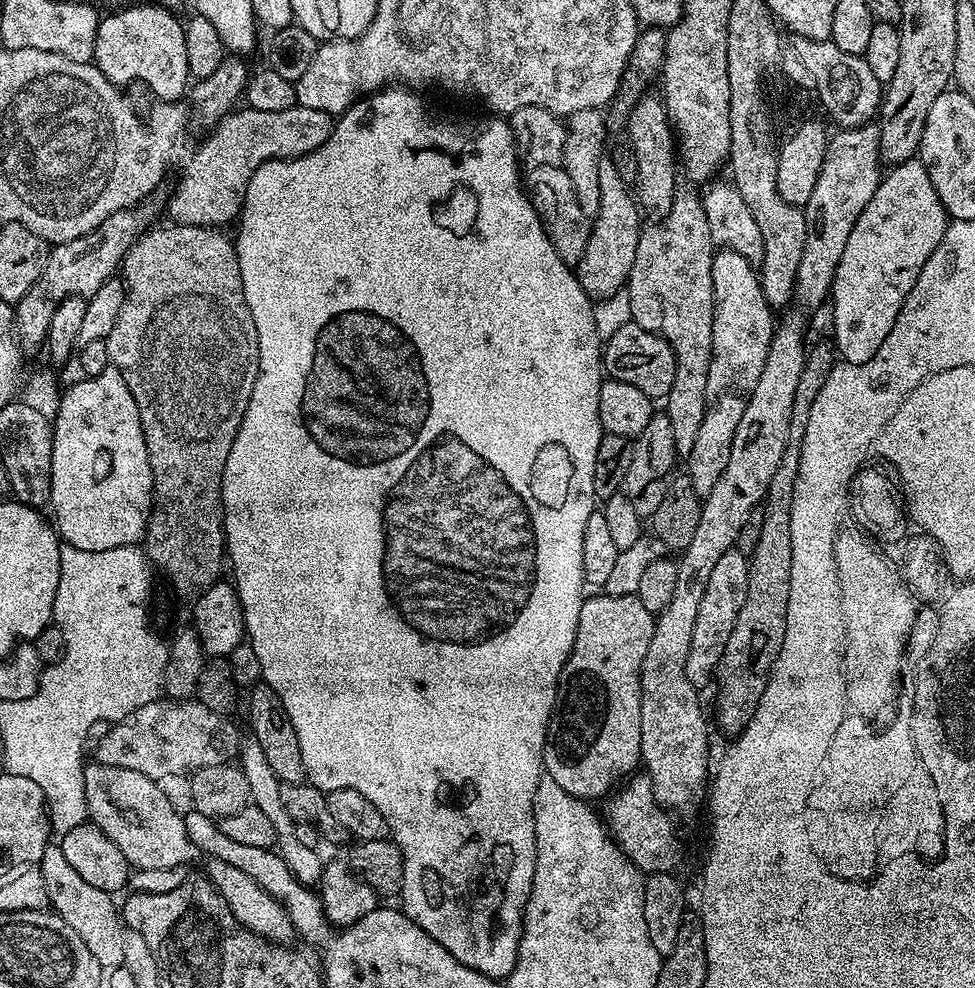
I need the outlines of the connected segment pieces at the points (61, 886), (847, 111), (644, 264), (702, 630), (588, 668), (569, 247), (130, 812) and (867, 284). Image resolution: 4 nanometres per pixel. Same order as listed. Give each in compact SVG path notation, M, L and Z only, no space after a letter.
M49 843L48 849L42 854L40 863L40 877L44 879L44 885L48 891L51 911L62 917L66 926L86 942L86 950L94 962L102 970L108 968L123 969L126 958L126 938L124 937L126 925L122 919L121 909L115 904L113 893L98 890L98 886L90 886L78 875L78 870L70 866L66 854L62 854L59 843Z
M793 39L791 50L801 60L814 78L814 95L820 104L832 115L832 120L840 128L859 128L867 124L879 113L882 99L882 85L870 70L863 56L846 54L838 50L831 40Z
M681 191L668 207L668 212L659 222L645 227L638 238L637 257L630 270L626 291L630 298L632 323L658 334L674 350L676 369L674 386L666 397L666 414L674 429L674 450L677 457L686 458L694 450L694 441L706 414L706 378L710 378L710 358L712 357L712 327L714 326L714 278L712 258L714 245L710 234L710 222L706 222L704 201L699 195Z
M733 548L714 566L710 573L710 582L706 582L706 594L702 594L702 602L698 605L698 619L694 621L694 638L690 638L690 654L686 654L686 678L697 690L713 683L716 667L722 658L722 650L726 650L726 642L730 638L730 630L734 630L734 622L738 622L738 610L742 610L742 602L746 602L746 590L750 590L750 570L748 557Z
M589 595L580 605L578 630L572 653L564 663L556 687L556 706L552 721L548 723L543 766L546 775L554 778L554 782L558 782L558 786L562 786L566 794L585 802L593 802L592 800L596 799L599 801L607 797L633 771L631 768L641 763L640 671L656 625L654 614L646 610L646 606L642 606L642 602L635 595L592 595L596 596Z
M560 164L529 168L526 172L526 191L562 262L569 266L579 264L586 250L586 242L592 233L592 226L590 217L578 202L578 194L574 190L574 182L570 182L570 174L566 174L566 170Z
M89 763L84 769L84 797L88 807L88 820L98 825L118 846L133 869L158 870L161 867L191 865L194 860L201 859L202 853L186 834L183 815L176 812L174 806L170 806L161 785L148 776L138 774L138 770L122 770L118 766Z
M913 158L905 164L897 164L892 172L883 177L874 190L874 198L862 210L854 230L850 230L850 238L846 238L846 250L842 250L842 262L838 262L838 270L832 279L830 305L832 304L832 332L836 335L834 348L839 359L846 364L870 362L874 354L886 342L886 334L894 330L894 322L910 294L914 290L914 282L918 282L918 274L926 266L930 254L938 250L938 242L948 235L950 217L945 212L934 186L930 182L930 174L919 159Z

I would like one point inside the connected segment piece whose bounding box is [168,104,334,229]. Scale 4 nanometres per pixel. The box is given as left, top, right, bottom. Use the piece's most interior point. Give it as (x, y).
(211, 193)

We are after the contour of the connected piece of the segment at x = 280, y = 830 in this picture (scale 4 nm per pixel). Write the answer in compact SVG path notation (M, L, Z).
M249 735L241 741L238 766L246 774L253 805L262 810L262 814L266 814L266 818L270 819L270 824L274 826L276 834L275 847L283 855L287 865L290 866L291 873L304 884L309 886L317 885L323 877L324 860L320 858L320 852L317 849L308 848L297 839L295 830L297 823L290 818L290 814L282 804L281 783L274 774L274 770L270 768L270 762L267 761L266 754L262 752L262 746L259 745L256 736Z

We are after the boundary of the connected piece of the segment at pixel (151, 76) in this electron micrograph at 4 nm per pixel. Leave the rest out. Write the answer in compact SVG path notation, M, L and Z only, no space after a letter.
M155 2L136 4L133 8L124 8L113 16L105 15L98 26L94 63L103 76L117 86L125 86L131 80L141 80L160 100L176 100L185 95L190 84L188 63L186 62L185 25L175 20L173 13Z

